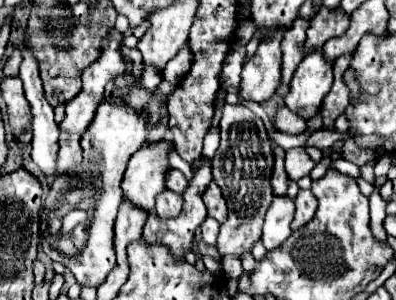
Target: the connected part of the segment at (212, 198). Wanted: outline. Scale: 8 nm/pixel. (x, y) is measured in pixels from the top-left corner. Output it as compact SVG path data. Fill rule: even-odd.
M214 182L208 186L208 192L204 192L204 204L208 208L208 216L210 218L218 220L220 224L226 220L226 216L228 216L226 200L222 198L222 192L220 192L220 188Z

